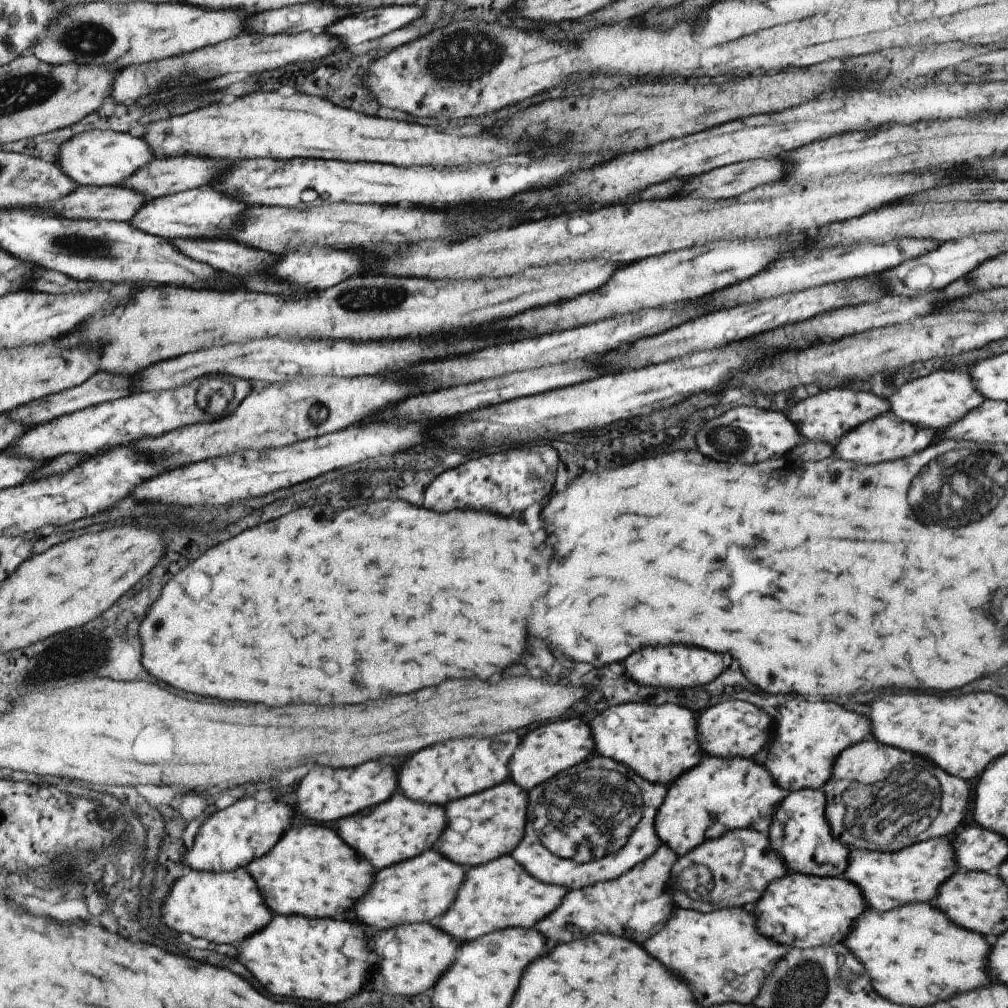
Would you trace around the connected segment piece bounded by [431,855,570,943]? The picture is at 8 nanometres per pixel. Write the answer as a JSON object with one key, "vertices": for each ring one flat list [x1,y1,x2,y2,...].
{"vertices":[[504,855,484,866,470,868,450,910,432,919,431,923,462,943,508,926,532,928,536,922,544,920,544,916,548,916,554,908,562,904,568,891,570,890,566,887,540,882,520,864,516,864,512,856]]}

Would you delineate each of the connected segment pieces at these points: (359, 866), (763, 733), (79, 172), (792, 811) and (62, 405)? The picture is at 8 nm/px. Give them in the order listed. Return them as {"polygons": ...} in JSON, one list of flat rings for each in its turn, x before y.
{"polygons":[[[310,824,288,829,284,836,260,858,252,860,245,866,246,870,257,882,268,908,276,914,302,914,308,918,336,918,342,912,352,912,361,897,369,891,374,880,374,866,364,860,354,848,346,846,346,842,328,826]],[[740,699,716,703,697,718,700,748,710,757,754,758,772,738,772,717,759,706]],[[94,129,75,134,63,142,58,149,56,164,76,184,102,187,120,185,154,158,151,148,142,137,115,130]],[[800,789,792,791,773,814,773,820,765,831,770,837,771,847,790,872,815,877,844,876,852,848,832,834,825,808,826,799,822,789]],[[98,372,96,376,92,376,90,380,86,380,84,384,76,386,76,388,70,388,70,390,64,390,60,394,52,394,52,396,45,396,44,400,34,400,32,404,24,404,16,410,7,413,13,421,19,421,22,425,26,427,31,427,32,425,39,425,59,416,64,416,78,409,82,410,100,403,108,402,108,400,113,401,122,396,128,394,128,384,130,380,124,378,124,376,112,376,112,374,104,374,104,372]]]}

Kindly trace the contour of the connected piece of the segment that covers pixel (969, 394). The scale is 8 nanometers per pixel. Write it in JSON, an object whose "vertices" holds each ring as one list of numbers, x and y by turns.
{"vertices":[[942,370,931,372,914,382,904,384,894,396,890,396,891,410,898,419,917,427,930,427,938,432,946,430,965,414,979,407,987,398,977,391,976,383,966,370]]}

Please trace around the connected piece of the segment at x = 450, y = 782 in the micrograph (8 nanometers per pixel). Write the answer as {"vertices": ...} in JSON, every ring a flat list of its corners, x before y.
{"vertices":[[508,732,494,738,458,738,434,744,416,752,400,770,400,790,410,798,426,804,446,804,458,798,482,792,500,782,508,781,508,762,518,746,518,736]]}

